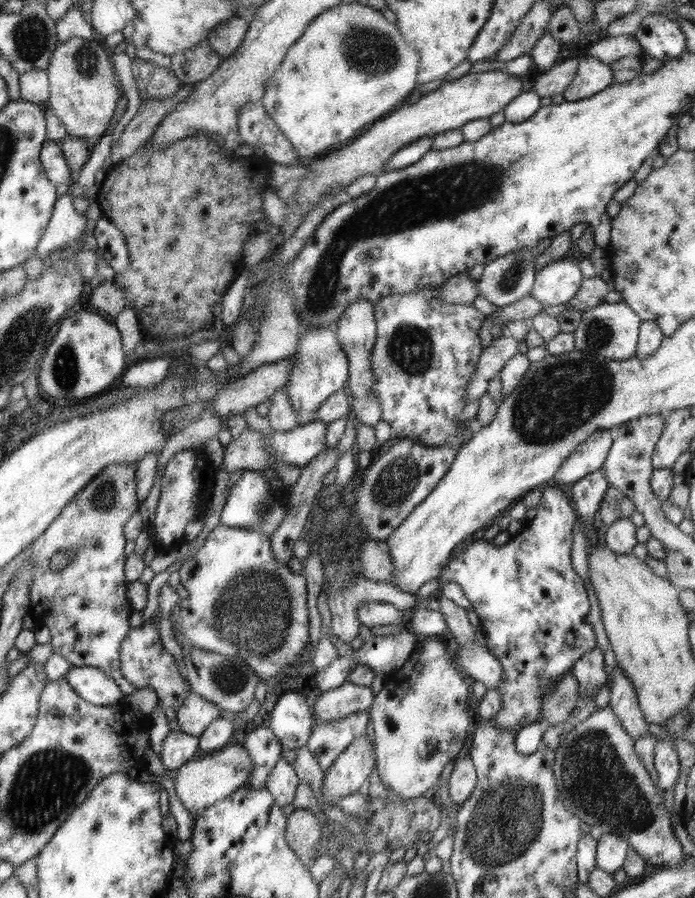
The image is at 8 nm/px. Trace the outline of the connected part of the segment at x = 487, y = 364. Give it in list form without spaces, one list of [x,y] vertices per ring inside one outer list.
[[[502,336],[493,340],[487,348],[483,348],[476,363],[476,372],[472,374],[472,380],[465,390],[463,402],[472,402],[486,394],[490,380],[499,376],[506,363],[519,353],[520,343],[513,337]]]

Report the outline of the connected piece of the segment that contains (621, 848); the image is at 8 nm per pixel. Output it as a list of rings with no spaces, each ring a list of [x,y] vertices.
[[[603,833],[597,840],[596,861],[601,870],[614,874],[620,871],[631,850],[628,841],[612,833]]]

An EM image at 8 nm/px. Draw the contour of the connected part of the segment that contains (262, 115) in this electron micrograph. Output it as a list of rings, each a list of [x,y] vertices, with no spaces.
[[[260,101],[249,102],[239,108],[239,136],[242,144],[254,146],[270,164],[297,164],[299,154]]]

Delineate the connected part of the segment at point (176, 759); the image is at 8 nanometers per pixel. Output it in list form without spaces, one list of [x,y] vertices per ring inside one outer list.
[[[178,731],[168,734],[162,744],[160,760],[166,769],[175,771],[180,769],[199,752],[199,738]]]

